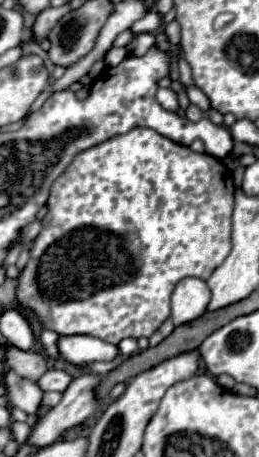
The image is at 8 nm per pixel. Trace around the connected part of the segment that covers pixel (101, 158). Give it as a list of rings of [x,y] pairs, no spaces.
[[[131,129],[125,135],[113,137],[105,143],[99,143],[83,153],[79,153],[67,171],[53,183],[51,197],[49,197],[49,211],[43,217],[43,229],[31,247],[31,259],[25,271],[19,275],[17,299],[33,309],[43,325],[59,335],[79,335],[91,333],[107,343],[119,343],[125,337],[151,337],[159,325],[169,317],[169,299],[175,285],[185,277],[199,277],[209,279],[211,273],[225,261],[231,251],[231,211],[233,211],[233,175],[231,171],[215,157],[207,153],[195,153],[185,145],[173,143],[167,137],[155,133],[153,129]]]

